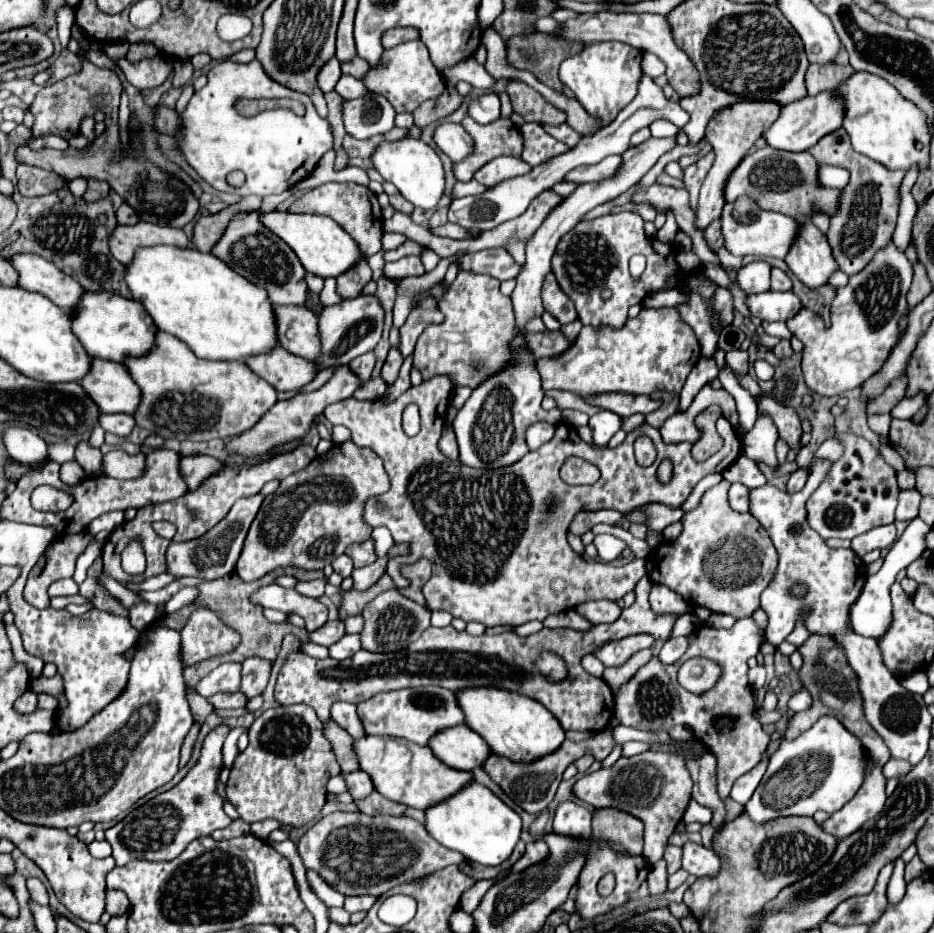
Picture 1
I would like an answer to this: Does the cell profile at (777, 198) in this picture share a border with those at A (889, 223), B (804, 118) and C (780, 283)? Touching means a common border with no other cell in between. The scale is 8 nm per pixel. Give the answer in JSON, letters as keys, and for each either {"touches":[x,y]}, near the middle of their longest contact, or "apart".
{"A":{"touches":[839,205]},"B":{"touches":[786,150]},"C":"apart"}

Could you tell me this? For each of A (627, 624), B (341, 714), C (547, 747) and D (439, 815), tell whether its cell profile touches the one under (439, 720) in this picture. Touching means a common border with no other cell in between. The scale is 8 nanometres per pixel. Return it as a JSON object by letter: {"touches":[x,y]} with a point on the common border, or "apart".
{"A":{"touches":[409,687]},"B":{"touches":[360,720]},"C":{"touches":[460,707]},"D":"apart"}

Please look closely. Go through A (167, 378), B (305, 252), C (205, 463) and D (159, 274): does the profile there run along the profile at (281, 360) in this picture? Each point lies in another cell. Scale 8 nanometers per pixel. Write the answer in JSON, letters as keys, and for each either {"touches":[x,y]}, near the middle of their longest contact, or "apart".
{"A":{"touches":[260,376]},"B":"apart","C":"apart","D":{"touches":[262,353]}}

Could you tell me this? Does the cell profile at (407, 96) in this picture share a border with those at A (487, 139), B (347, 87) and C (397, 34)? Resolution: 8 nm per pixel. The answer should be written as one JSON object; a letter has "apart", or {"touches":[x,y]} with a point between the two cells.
{"A":"apart","B":{"touches":[366,86]},"C":{"touches":[401,43]}}

